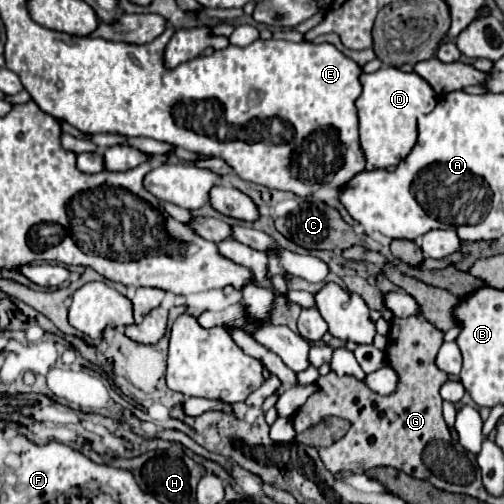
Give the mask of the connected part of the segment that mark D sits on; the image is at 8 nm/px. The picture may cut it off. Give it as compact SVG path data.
M380 67L376 73L364 73L362 95L356 99L356 109L360 117L360 143L366 153L366 169L386 169L396 167L414 147L418 129L416 115L420 109L436 107L434 89L416 73L404 73L396 67Z

